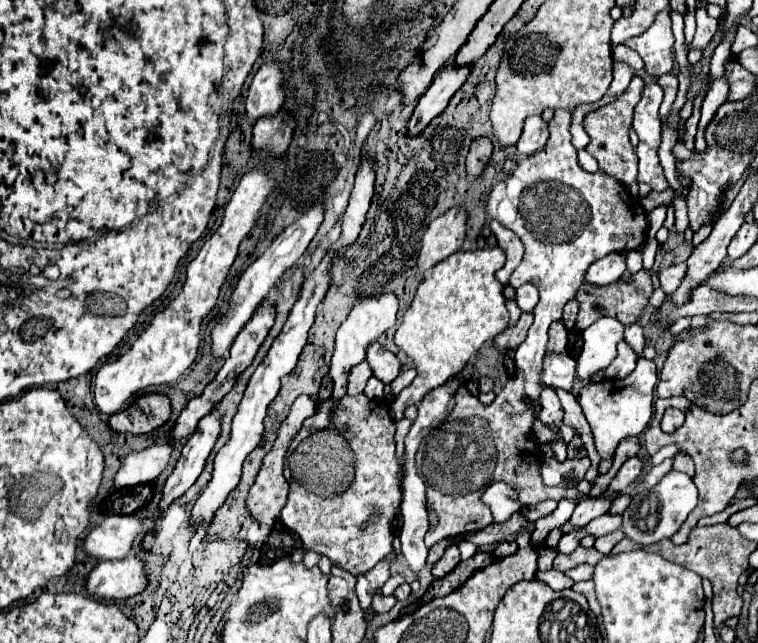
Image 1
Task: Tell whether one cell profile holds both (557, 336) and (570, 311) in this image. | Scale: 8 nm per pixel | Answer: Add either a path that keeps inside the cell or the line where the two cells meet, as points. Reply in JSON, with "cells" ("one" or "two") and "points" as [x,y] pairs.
{"cells":"two","points":[[561,321],[563,321],[565,328],[568,331],[570,331]]}

